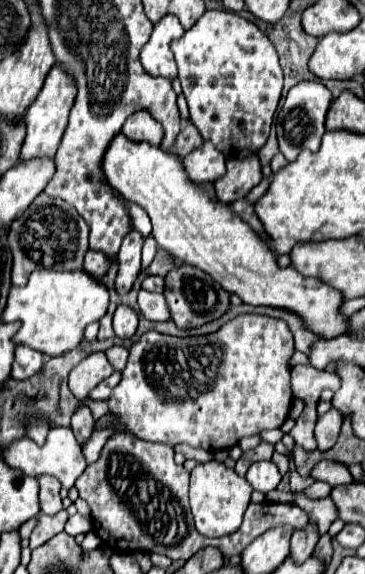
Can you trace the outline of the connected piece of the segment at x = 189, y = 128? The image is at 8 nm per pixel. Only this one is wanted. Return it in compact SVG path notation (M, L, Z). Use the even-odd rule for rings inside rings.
M185 123L183 129L181 129L181 133L179 133L179 137L177 137L177 141L175 141L175 147L171 147L169 153L177 155L181 159L187 153L191 153L195 147L199 147L201 143L203 143L203 139L201 139L197 127L193 123Z

